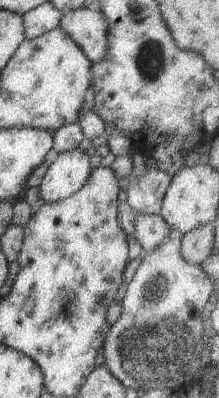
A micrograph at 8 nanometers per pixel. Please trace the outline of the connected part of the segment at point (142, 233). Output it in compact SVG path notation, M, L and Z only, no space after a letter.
M143 214L136 215L134 228L135 235L133 237L147 254L158 249L170 229L160 215L144 216Z

